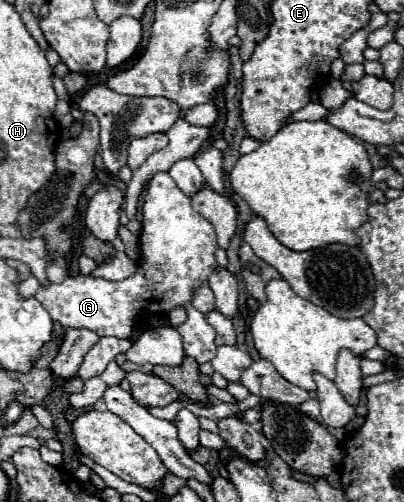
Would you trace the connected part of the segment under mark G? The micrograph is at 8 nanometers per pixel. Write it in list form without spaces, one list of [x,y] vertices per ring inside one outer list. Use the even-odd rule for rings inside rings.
[[[155,173],[143,195],[143,231],[139,235],[141,265],[135,275],[123,281],[107,281],[91,275],[67,277],[59,285],[41,287],[35,297],[49,311],[53,321],[65,329],[89,329],[99,337],[113,335],[131,339],[135,321],[145,313],[165,313],[175,307],[187,311],[187,321],[177,327],[183,337],[185,355],[193,357],[199,365],[211,361],[217,353],[215,329],[207,323],[205,315],[197,311],[191,301],[199,287],[207,285],[209,275],[217,269],[215,249],[217,235],[213,225],[203,219],[193,207],[191,197],[181,193],[169,173]]]

